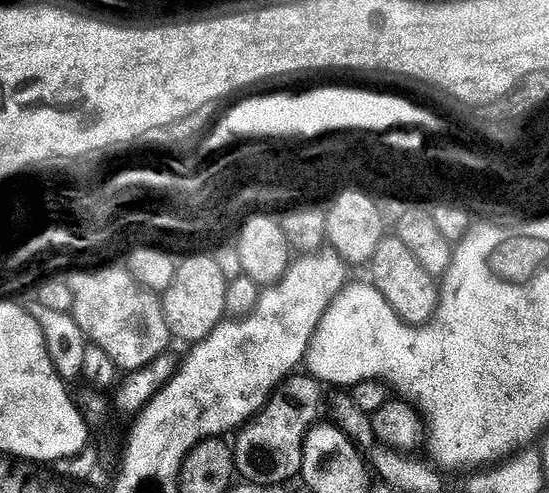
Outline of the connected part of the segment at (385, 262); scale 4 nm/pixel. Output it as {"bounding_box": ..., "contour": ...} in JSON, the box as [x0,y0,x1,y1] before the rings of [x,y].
{"bounding_box":[369,234,440,324],"contour":[[[391,234],[391,237],[380,239],[375,257],[369,262],[371,268],[370,279],[373,281],[376,290],[389,302],[393,311],[405,321],[406,324],[426,324],[434,317],[439,302],[440,285],[436,277],[428,274],[425,266],[413,258],[409,246],[399,240],[398,235]]]}

